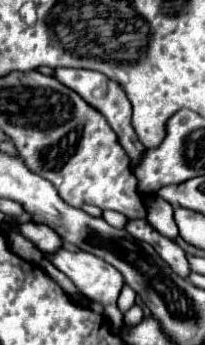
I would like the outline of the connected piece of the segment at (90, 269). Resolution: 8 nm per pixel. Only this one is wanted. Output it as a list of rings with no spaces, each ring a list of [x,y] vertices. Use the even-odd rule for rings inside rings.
[[[58,249],[56,253],[52,253],[48,257],[62,273],[66,273],[66,277],[72,283],[78,283],[78,289],[86,295],[86,298],[103,305],[104,314],[114,327],[122,326],[123,320],[118,320],[121,313],[117,307],[117,299],[122,287],[124,287],[124,277],[122,277],[120,271],[116,271],[112,265],[104,263],[104,259],[100,259],[100,257],[92,255],[92,253],[82,253],[82,251],[72,253],[72,251],[66,251],[66,249]]]

